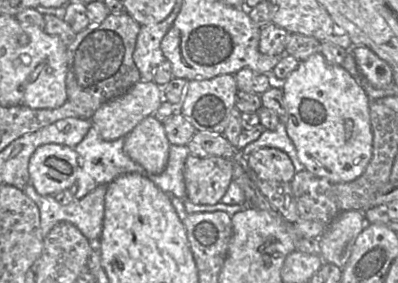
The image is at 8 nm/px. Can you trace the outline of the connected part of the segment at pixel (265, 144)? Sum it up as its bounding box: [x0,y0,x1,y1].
[242,115,305,172]

